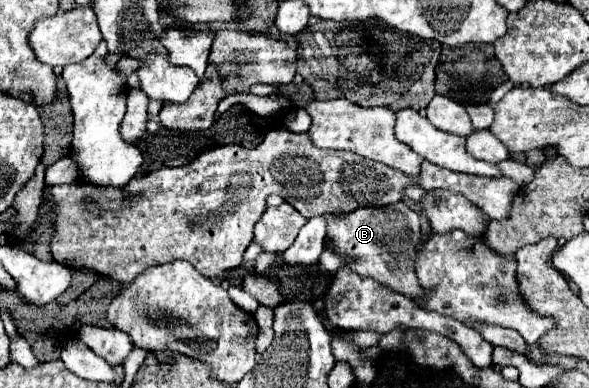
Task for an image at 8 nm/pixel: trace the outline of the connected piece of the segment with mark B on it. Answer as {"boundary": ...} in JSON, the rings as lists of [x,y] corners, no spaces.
{"boundary":[[[404,202],[378,208],[358,208],[344,218],[330,216],[328,238],[332,240],[334,252],[350,254],[356,258],[356,262],[350,262],[348,266],[354,268],[360,276],[372,276],[374,280],[408,298],[420,298],[424,294],[414,272],[414,260],[422,240],[422,216],[408,208]]]}

